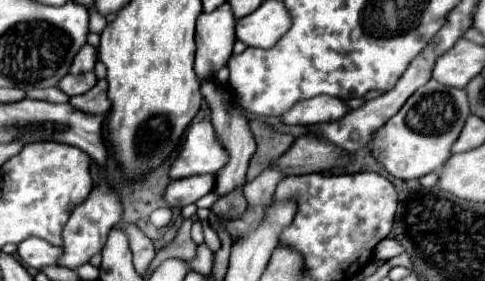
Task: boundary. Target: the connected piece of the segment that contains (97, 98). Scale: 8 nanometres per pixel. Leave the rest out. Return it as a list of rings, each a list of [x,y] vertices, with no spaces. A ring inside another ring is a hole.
[[[106,79],[98,81],[88,93],[76,95],[70,99],[70,105],[74,109],[80,109],[86,115],[106,115],[110,111],[110,101],[106,97]]]

